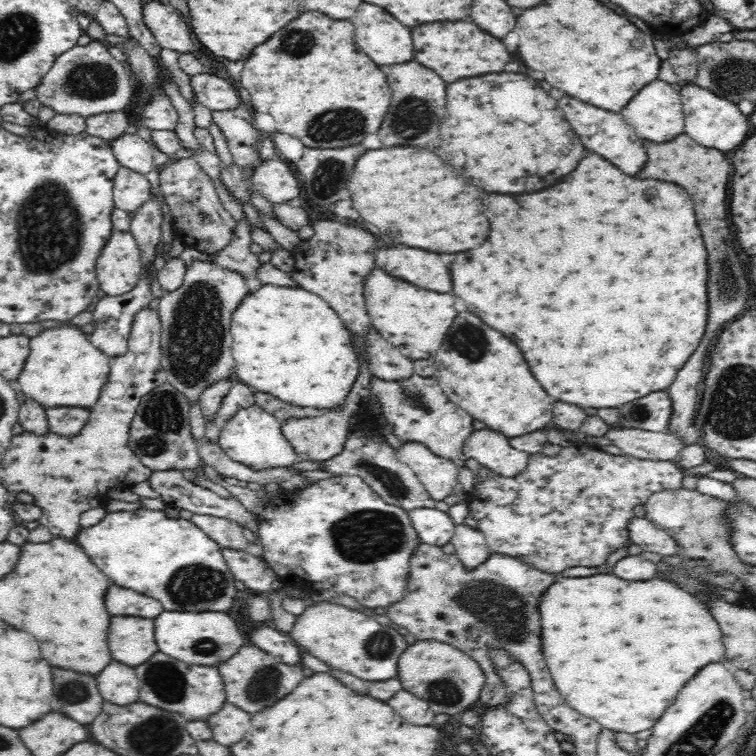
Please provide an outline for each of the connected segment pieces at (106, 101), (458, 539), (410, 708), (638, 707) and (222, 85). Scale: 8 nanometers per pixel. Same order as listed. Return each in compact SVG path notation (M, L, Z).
M92 39L88 44L76 43L61 52L34 87L36 102L52 110L55 116L78 116L90 119L103 113L126 112L135 96L134 83L122 63L106 47L106 42Z
M456 525L456 534L451 540L454 546L454 555L461 560L466 567L474 568L484 564L491 555L485 534L479 529L473 529L466 525Z
M400 690L396 692L390 700L388 700L388 706L392 706L402 718L406 718L410 724L416 724L416 726L432 725L435 714L430 712L430 706L428 702L416 698L414 694L406 692L406 690Z
M598 574L598 576L588 576L588 578L560 578L560 582L552 584L552 588L548 588L548 592L544 594L542 606L542 640L544 640L544 656L548 662L548 668L566 704L573 708L581 715L594 719L601 728L609 728L610 730L628 734L635 734L641 730L650 729L654 720L658 720L668 706L674 704L678 692L708 664L721 664L726 658L726 647L723 643L721 630L718 630L718 624L712 620L712 616L708 614L708 610L704 608L704 604L696 598L690 596L688 592L680 590L676 584L666 582L666 580L620 580L612 574Z
M208 73L189 76L188 86L198 102L208 106L211 111L230 110L242 101L242 94L232 83Z

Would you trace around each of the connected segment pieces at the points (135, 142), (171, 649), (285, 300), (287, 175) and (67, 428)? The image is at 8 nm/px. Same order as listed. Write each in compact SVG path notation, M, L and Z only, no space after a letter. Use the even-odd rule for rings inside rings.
M123 134L109 141L112 154L119 166L146 175L154 168L154 154L150 143L137 134Z
M233 611L210 612L162 612L156 618L156 640L164 654L184 660L188 666L216 666L232 658L238 648L246 644L244 636L238 632L236 617L230 616ZM208 646L208 648L206 648Z
M263 284L255 290L254 294L244 298L232 316L232 356L236 362L234 374L238 376L237 380L300 408L315 408L323 412L342 406L358 378L360 368L358 354L352 346L352 336L346 324L326 300L301 286L292 288Z
M272 159L262 163L252 176L259 194L273 203L284 203L300 196L302 187L294 166L285 160Z
M50 408L45 411L49 432L60 438L74 438L82 432L89 419L89 411L81 408Z

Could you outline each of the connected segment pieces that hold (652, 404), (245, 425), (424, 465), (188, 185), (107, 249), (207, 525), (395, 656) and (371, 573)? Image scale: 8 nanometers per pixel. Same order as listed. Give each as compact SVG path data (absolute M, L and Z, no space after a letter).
M660 390L640 400L632 400L632 404L620 406L618 412L620 412L620 428L666 432L671 427L674 409L670 394Z
M256 402L241 408L220 434L219 443L230 459L254 467L290 466L297 462L298 454L283 435L283 423Z
M402 444L397 452L401 463L408 465L436 500L444 500L458 490L458 467L450 460L432 455L421 444Z
M192 157L174 160L160 171L158 184L161 194L172 210L175 237L187 245L190 244L194 250L218 258L222 250L230 246L237 222L222 206L206 172Z
M113 229L95 262L99 288L112 296L130 290L141 271L140 259L131 231Z
M195 514L191 517L192 524L199 528L218 545L224 545L233 549L244 549L247 540L242 534L242 528L238 523L224 517Z
M326 601L308 605L306 612L297 617L289 637L334 670L356 676L364 682L398 678L398 660L409 646L404 631L392 624L382 625L362 610Z
M340 475L328 479L318 480L309 484L304 489L281 492L274 497L270 497L263 511L257 517L260 541L262 542L264 561L273 569L283 583L298 586L303 591L318 592L321 590L332 590L336 594L342 594L354 598L363 608L390 608L392 604L400 602L405 596L405 590L409 578L409 562L414 550L420 546L420 537L418 531L414 528L410 520L409 511L406 509L390 504L385 501L372 487L363 481L360 477L350 475Z

